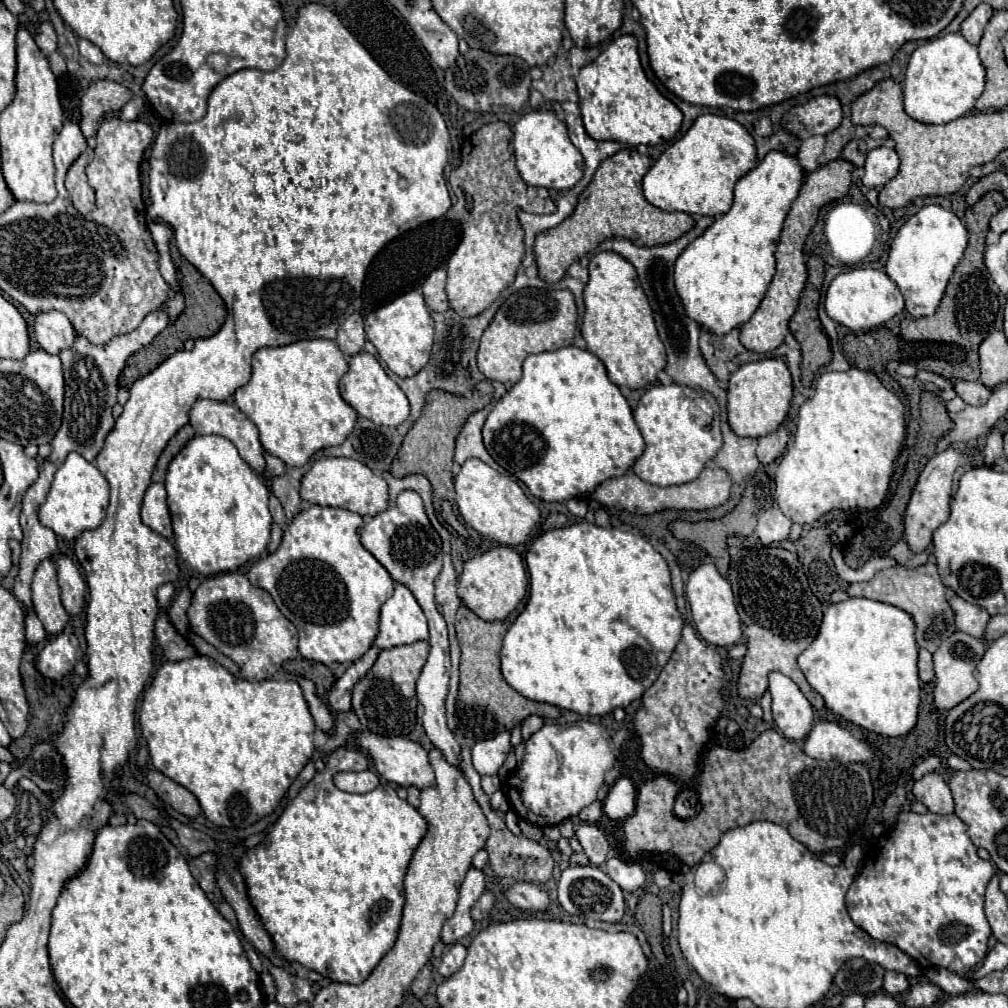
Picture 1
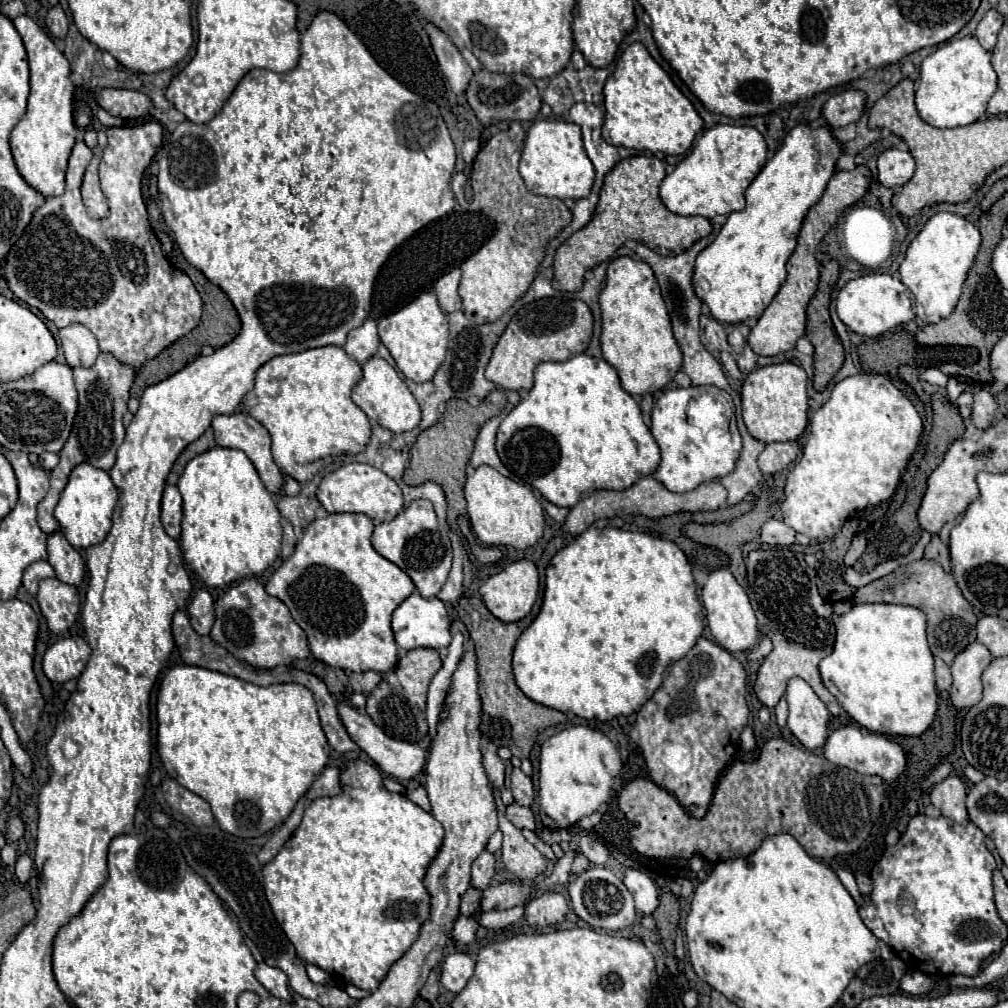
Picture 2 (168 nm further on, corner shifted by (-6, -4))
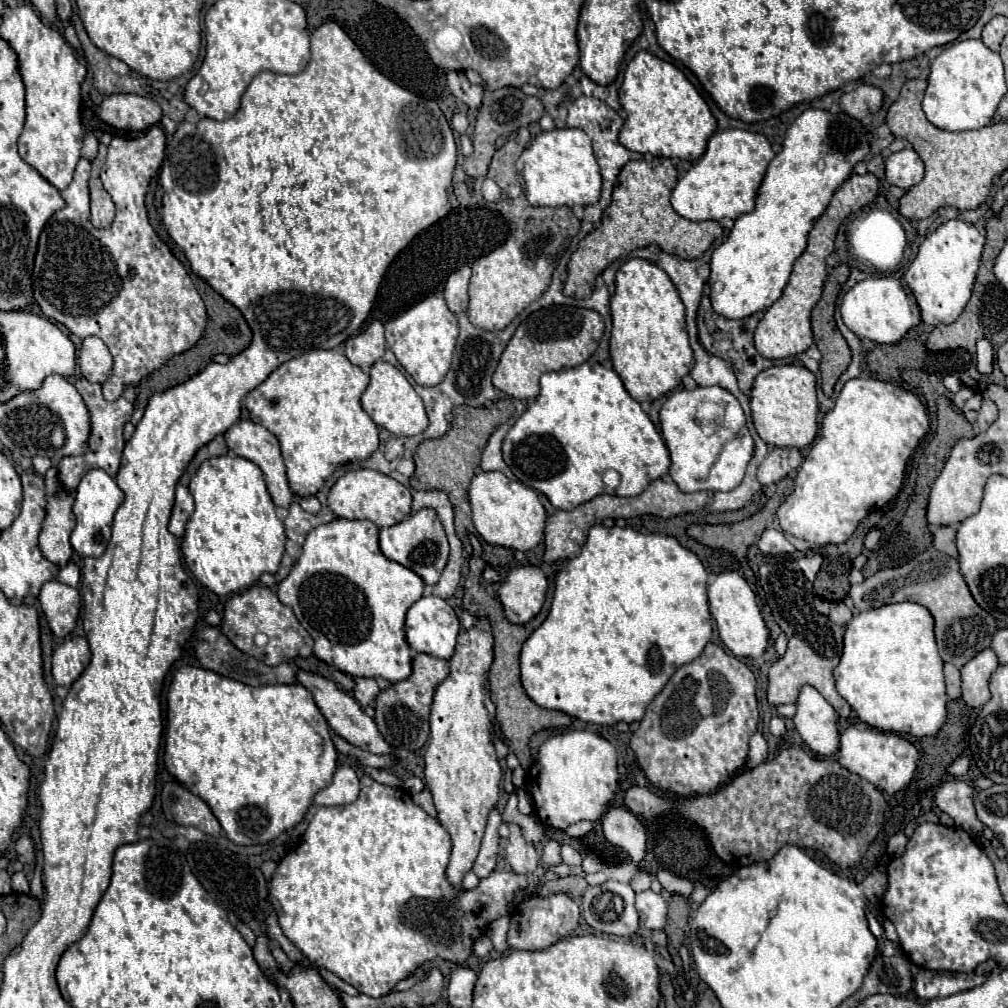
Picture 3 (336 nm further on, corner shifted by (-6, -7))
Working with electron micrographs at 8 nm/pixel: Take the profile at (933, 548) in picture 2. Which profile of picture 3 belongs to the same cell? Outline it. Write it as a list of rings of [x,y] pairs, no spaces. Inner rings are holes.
[[[945,525],[945,527],[935,527],[933,529],[933,545],[951,557],[957,557],[957,547],[955,547],[955,527]]]

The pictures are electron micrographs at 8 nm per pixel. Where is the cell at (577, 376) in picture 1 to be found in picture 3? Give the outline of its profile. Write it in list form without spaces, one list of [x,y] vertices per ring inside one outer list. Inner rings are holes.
[[[585,361],[579,367],[551,371],[541,377],[541,395],[527,407],[527,411],[517,419],[509,429],[503,443],[503,459],[515,473],[515,477],[549,497],[555,509],[575,509],[581,503],[591,501],[597,495],[611,493],[619,497],[635,497],[647,489],[647,485],[663,475],[667,475],[671,459],[669,451],[641,405],[627,393],[619,375],[611,369],[605,369],[597,361]],[[615,469],[621,475],[621,483],[615,489],[609,489],[603,483],[603,473]]]

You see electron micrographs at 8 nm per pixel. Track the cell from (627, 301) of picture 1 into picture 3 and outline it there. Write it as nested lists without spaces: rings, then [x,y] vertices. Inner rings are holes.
[[[635,257],[635,259],[629,259],[625,265],[621,265],[621,269],[617,271],[615,285],[617,289],[615,289],[615,295],[611,297],[613,329],[611,329],[611,349],[609,349],[613,367],[619,373],[627,393],[635,401],[659,399],[669,391],[673,391],[695,365],[693,351],[689,347],[687,327],[685,327],[685,305],[669,275],[647,259]]]

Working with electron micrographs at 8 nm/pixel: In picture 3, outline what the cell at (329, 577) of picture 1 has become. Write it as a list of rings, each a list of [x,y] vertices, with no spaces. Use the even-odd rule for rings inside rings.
[[[335,519],[309,531],[301,557],[293,565],[287,579],[277,587],[281,603],[289,605],[299,623],[315,639],[315,655],[351,677],[381,677],[391,683],[403,681],[411,675],[411,649],[405,639],[405,613],[421,599],[425,583],[411,569],[387,559],[377,543],[379,527],[371,521]]]

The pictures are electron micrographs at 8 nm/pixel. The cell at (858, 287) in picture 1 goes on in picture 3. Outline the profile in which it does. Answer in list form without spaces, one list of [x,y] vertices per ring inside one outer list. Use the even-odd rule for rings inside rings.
[[[869,277],[865,281],[859,281],[853,289],[845,293],[841,303],[841,317],[857,337],[887,345],[901,341],[911,327],[921,322],[918,304],[907,297],[903,285],[892,277]]]

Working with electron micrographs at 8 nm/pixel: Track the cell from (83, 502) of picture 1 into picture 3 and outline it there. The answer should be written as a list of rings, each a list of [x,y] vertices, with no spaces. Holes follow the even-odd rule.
[[[101,469],[89,471],[79,487],[77,487],[77,497],[73,505],[73,513],[77,519],[77,525],[71,533],[71,547],[81,555],[81,557],[101,557],[109,545],[111,539],[111,525],[113,525],[113,515],[117,507],[123,503],[123,491],[115,483],[111,475],[107,475]]]

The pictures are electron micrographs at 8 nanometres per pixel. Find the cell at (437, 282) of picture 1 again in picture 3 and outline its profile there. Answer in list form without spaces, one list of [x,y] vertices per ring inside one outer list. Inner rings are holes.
[[[463,265],[459,271],[449,275],[449,279],[445,283],[443,295],[445,295],[445,301],[447,301],[447,305],[453,313],[467,311],[467,305],[469,305],[469,297],[467,297],[469,279],[471,279],[471,267]]]

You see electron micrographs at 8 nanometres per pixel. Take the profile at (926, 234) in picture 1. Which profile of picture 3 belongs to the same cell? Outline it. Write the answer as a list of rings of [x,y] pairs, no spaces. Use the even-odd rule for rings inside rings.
[[[951,219],[939,225],[923,241],[915,261],[905,271],[907,287],[913,291],[919,303],[923,323],[933,327],[947,325],[947,323],[953,323],[963,313],[973,291],[973,281],[981,263],[983,243],[985,243],[985,237],[973,225],[961,219]]]

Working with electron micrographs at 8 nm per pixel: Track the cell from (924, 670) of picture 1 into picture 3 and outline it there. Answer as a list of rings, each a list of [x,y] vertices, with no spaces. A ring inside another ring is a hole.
[[[945,663],[945,683],[947,683],[947,695],[951,699],[959,699],[961,697],[961,673],[951,663]]]

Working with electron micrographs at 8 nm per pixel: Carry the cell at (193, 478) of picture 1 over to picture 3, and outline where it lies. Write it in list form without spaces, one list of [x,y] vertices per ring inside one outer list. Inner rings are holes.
[[[237,455],[207,459],[191,479],[189,489],[195,499],[195,513],[187,523],[181,551],[189,571],[201,585],[217,595],[229,595],[249,589],[263,573],[277,573],[287,537],[283,535],[283,523],[275,515],[275,505],[267,493],[263,473],[255,463]]]

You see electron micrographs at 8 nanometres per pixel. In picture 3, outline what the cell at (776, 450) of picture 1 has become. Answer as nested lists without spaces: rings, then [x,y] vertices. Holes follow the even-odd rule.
[[[785,447],[785,449],[773,449],[765,461],[761,463],[759,467],[759,481],[763,485],[773,485],[773,483],[779,483],[783,477],[787,477],[789,471],[797,469],[801,465],[803,457],[799,453],[799,449],[795,447]]]

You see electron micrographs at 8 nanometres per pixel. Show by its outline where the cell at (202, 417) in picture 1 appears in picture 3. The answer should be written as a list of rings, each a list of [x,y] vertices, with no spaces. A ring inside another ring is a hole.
[[[237,421],[233,427],[229,427],[229,431],[225,431],[225,441],[235,455],[253,461],[263,471],[265,483],[267,483],[267,489],[269,489],[273,503],[277,507],[289,507],[291,501],[293,501],[293,493],[291,493],[287,475],[285,475],[285,463],[283,463],[283,457],[281,457],[277,437],[269,429],[265,429],[263,425],[257,425],[253,421]]]

